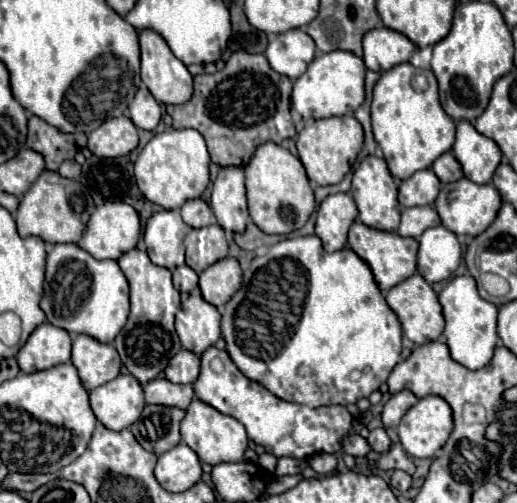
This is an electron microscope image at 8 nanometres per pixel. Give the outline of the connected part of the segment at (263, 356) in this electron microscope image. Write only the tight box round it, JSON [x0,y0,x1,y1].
[222,236,402,408]

